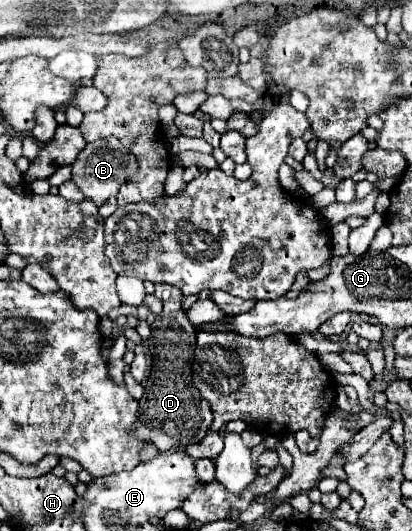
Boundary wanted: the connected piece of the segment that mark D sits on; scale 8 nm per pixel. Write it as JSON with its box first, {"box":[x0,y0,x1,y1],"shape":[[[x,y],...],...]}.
{"box":[134,283,212,451],"shape":[[[158,283],[154,295],[164,303],[164,309],[158,317],[160,325],[152,325],[152,335],[148,339],[152,351],[152,373],[144,387],[144,397],[140,399],[138,425],[134,435],[138,439],[154,443],[160,451],[168,449],[186,449],[190,443],[200,443],[206,437],[206,431],[212,423],[212,411],[208,401],[204,401],[198,389],[192,383],[190,363],[194,357],[196,327],[182,315],[182,291],[178,287]]]}

